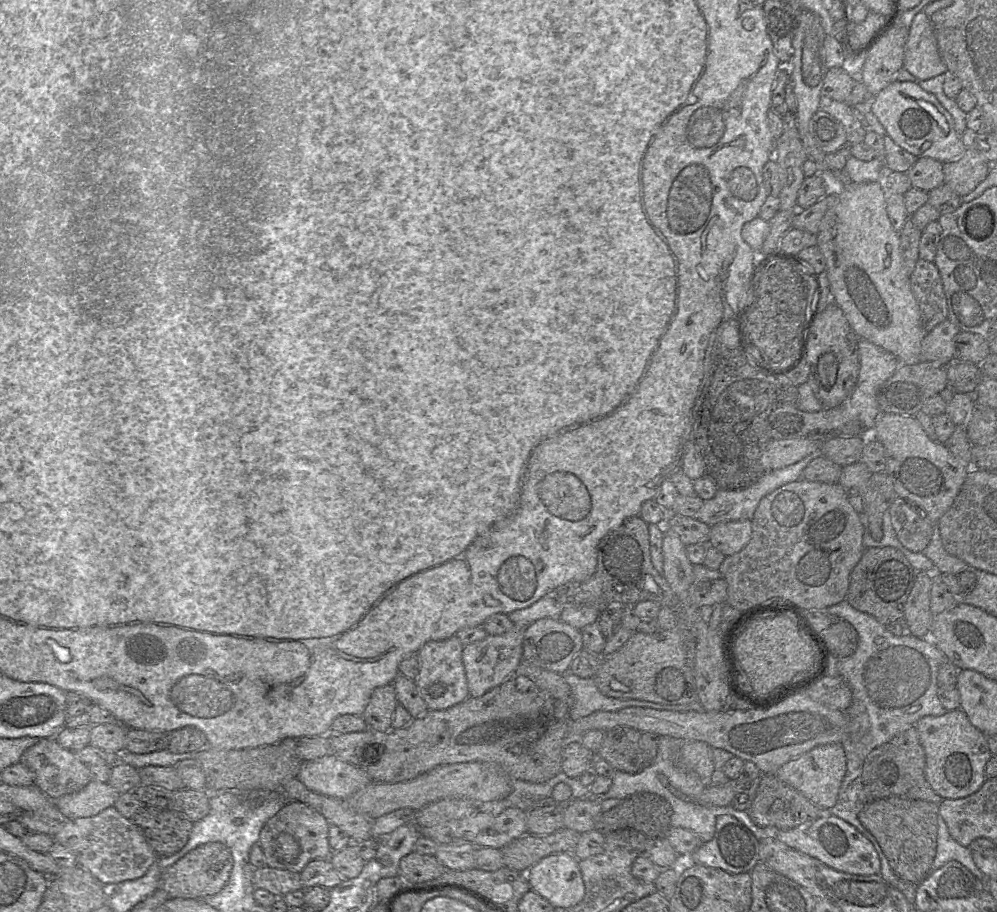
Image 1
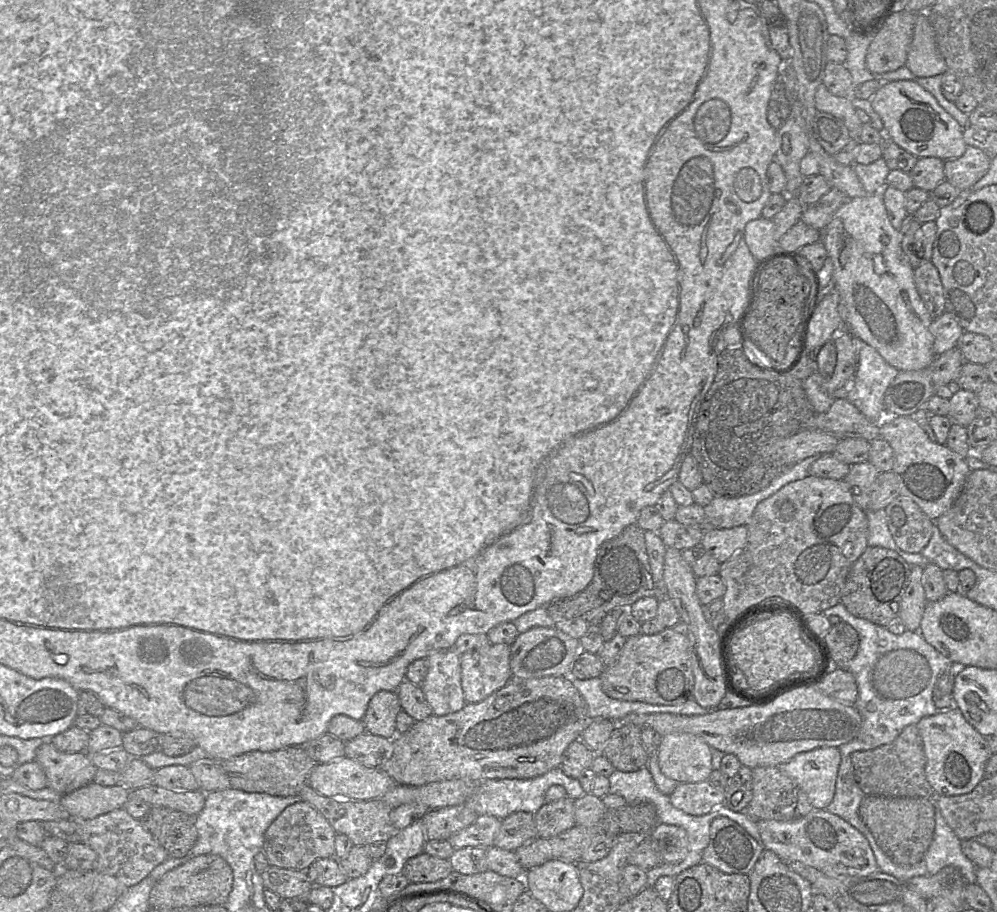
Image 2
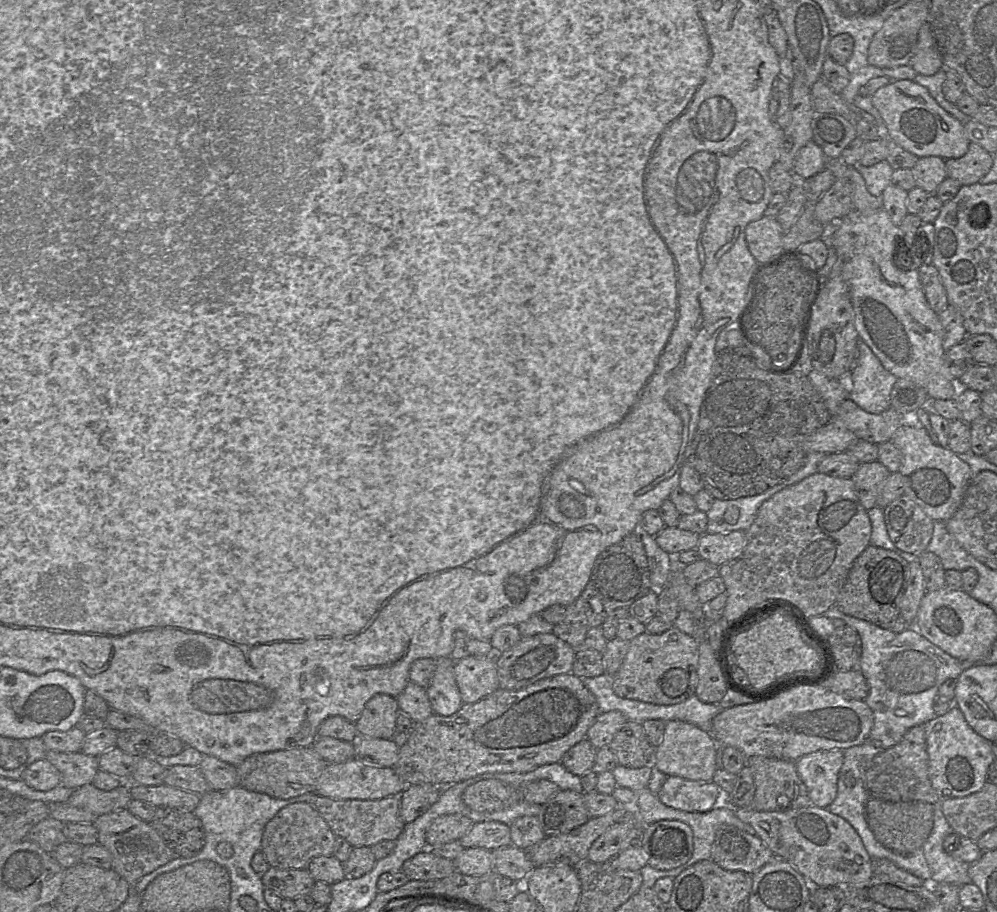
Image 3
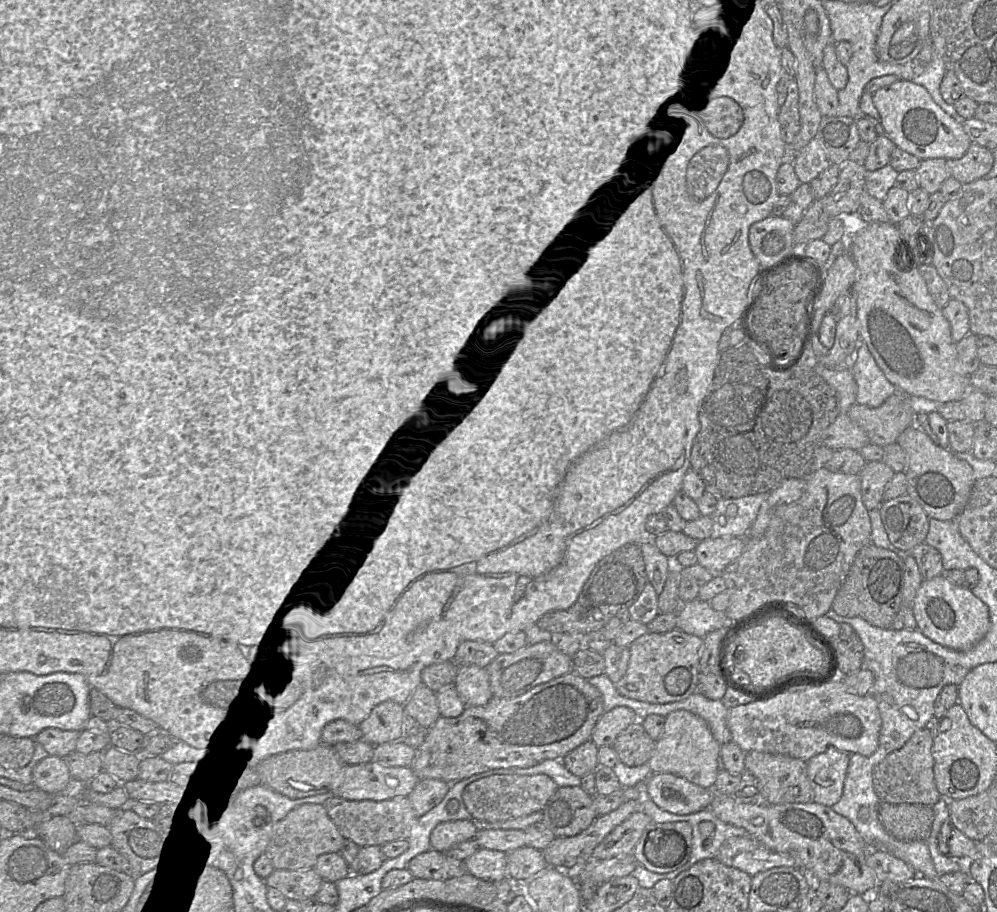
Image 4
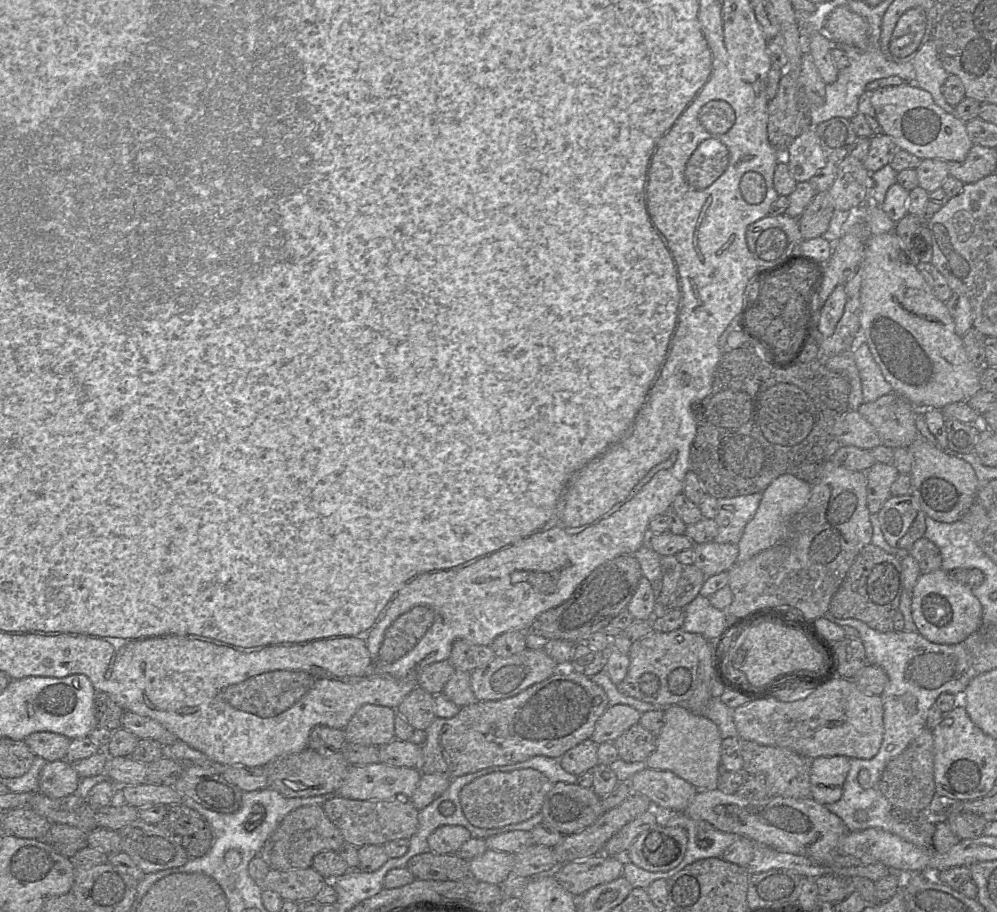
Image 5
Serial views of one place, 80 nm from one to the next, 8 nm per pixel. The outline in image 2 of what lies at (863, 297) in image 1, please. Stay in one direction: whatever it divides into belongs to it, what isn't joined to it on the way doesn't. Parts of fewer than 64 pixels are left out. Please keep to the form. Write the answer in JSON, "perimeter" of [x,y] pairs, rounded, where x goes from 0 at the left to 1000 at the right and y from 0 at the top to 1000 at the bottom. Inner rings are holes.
{"perimeter":[[[881,211],[851,218],[839,231],[827,251],[823,253],[823,264],[828,273],[829,281],[834,284],[836,289],[836,316],[843,325],[845,333],[847,334],[847,349],[857,367],[879,383],[886,394],[901,407],[918,407],[931,402],[939,391],[936,384],[937,370],[933,363],[933,356],[936,350],[932,345],[930,338],[920,320],[917,308],[917,294],[913,291],[911,282],[905,274],[904,257],[902,252],[898,251],[891,240],[884,212]]]}

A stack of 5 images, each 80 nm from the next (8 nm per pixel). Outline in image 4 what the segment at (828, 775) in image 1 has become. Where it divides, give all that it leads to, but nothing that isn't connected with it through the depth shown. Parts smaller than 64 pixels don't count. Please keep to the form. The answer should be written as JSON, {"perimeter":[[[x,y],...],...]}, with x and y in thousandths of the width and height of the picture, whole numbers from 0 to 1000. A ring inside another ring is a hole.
{"perimeter":[[[832,820],[808,836],[817,879],[834,885],[843,877],[852,832],[852,826]]]}

